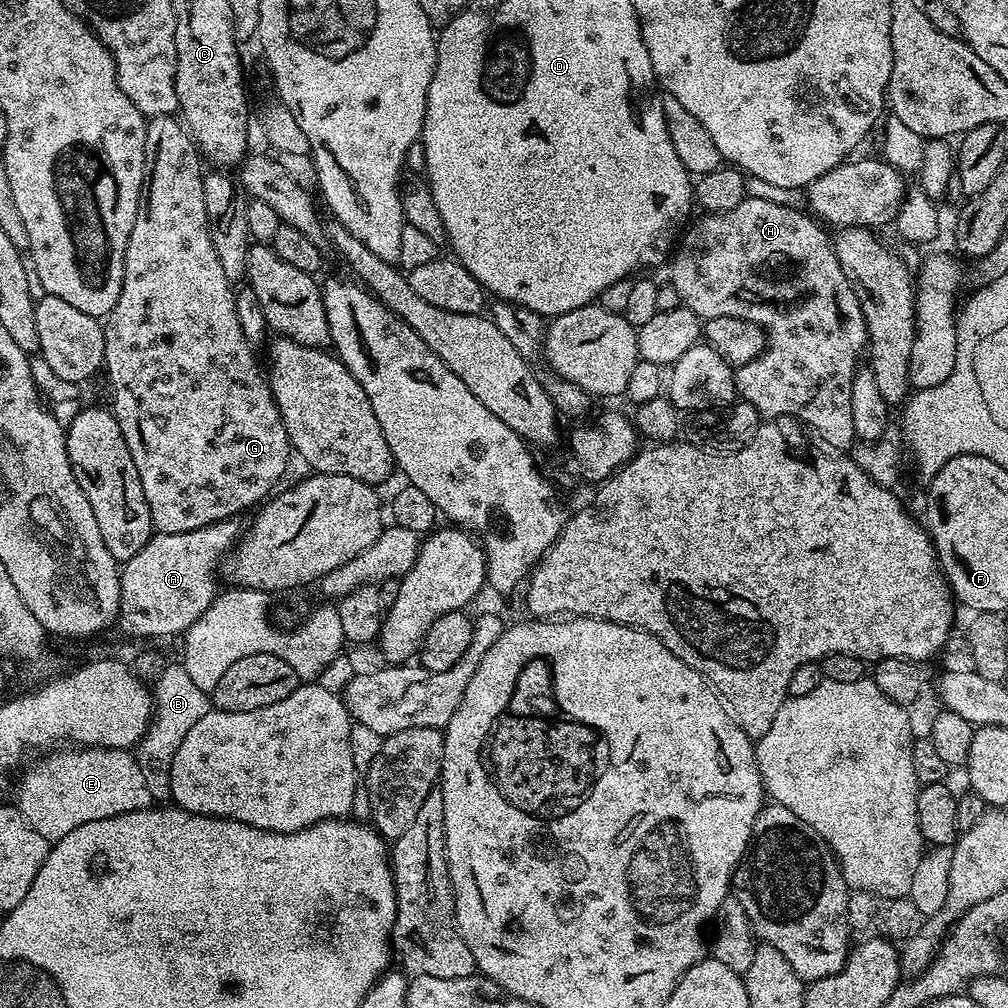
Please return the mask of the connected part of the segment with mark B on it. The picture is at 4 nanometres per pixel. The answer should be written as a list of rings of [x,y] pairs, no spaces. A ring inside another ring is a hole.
[[[180,662],[167,663],[161,678],[153,685],[152,693],[153,721],[148,725],[146,736],[136,746],[134,755],[153,801],[166,802],[171,799],[169,768],[173,764],[174,754],[191,727],[212,711],[211,697],[191,681],[190,674],[186,673]]]

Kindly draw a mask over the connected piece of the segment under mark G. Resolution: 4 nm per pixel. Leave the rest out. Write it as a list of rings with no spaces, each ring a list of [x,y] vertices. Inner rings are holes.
[[[175,115],[153,116],[147,121],[147,126],[144,190],[140,198],[140,209],[134,218],[134,230],[126,246],[122,290],[118,294],[118,302],[114,302],[114,306],[103,321],[103,371],[108,372],[108,384],[112,387],[110,411],[122,430],[122,438],[126,438],[130,458],[134,458],[134,466],[138,466],[138,478],[142,478],[142,494],[146,494],[146,506],[150,506],[153,529],[166,534],[182,534],[186,530],[210,526],[219,520],[239,517],[241,515],[239,512],[252,507],[255,509],[261,502],[267,501],[270,493],[277,487],[275,484],[283,478],[284,471],[288,468],[290,445],[286,426],[272,397],[272,388],[268,384],[267,375],[256,365],[256,356],[252,353],[255,352],[253,345],[249,344],[246,334],[242,334],[242,326],[238,323],[233,285],[226,278],[226,274],[222,274],[218,254],[214,254],[214,242],[210,242],[206,202],[202,198],[205,169],[200,168],[200,164],[202,165],[200,149],[197,148],[196,141],[189,136],[187,127]]]

